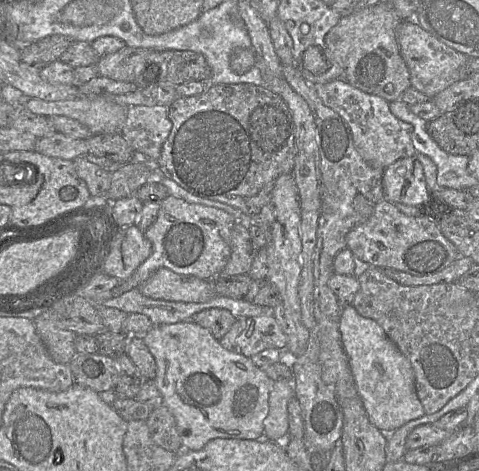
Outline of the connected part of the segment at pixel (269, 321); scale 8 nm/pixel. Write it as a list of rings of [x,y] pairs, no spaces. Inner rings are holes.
[[[273,314],[247,317],[244,330],[237,337],[240,353],[251,357],[265,349],[287,352],[287,337]]]

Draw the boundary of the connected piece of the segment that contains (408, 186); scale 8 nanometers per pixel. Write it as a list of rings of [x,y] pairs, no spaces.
[[[416,156],[401,158],[384,170],[382,179],[385,199],[424,208],[431,196],[422,164]]]

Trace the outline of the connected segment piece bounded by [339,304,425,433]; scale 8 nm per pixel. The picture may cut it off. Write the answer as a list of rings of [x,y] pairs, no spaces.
[[[352,304],[345,305],[339,330],[355,386],[373,425],[384,433],[391,433],[405,423],[425,415],[416,393],[415,374],[410,361],[375,320],[361,316]]]

